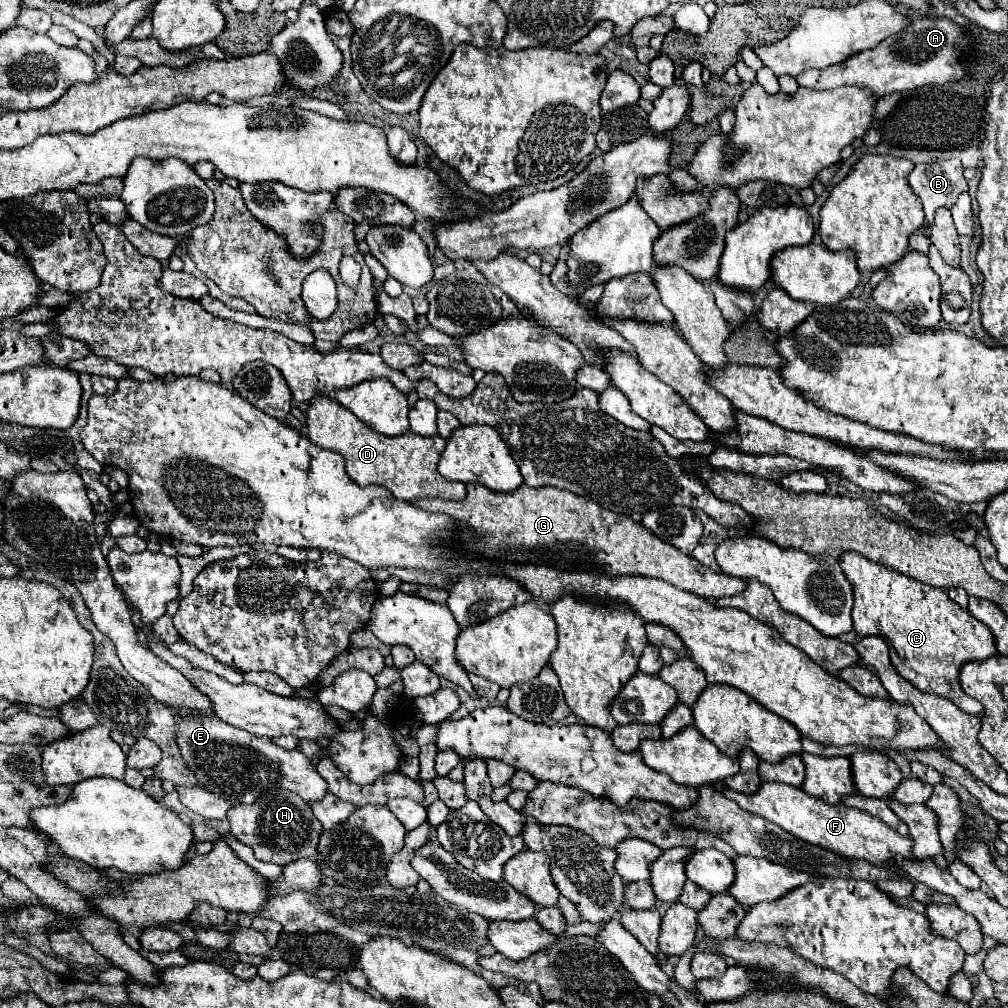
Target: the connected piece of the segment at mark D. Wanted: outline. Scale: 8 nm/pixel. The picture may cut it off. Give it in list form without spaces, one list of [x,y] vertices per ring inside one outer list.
[[[315,397],[307,407],[307,437],[323,449],[333,449],[345,457],[345,471],[349,477],[365,485],[381,485],[393,493],[395,499],[411,501],[415,497],[439,497],[439,499],[463,499],[465,483],[447,481],[437,471],[437,461],[445,447],[445,439],[439,435],[423,437],[417,433],[403,433],[395,437],[379,435],[359,421],[349,409],[343,409],[331,397]]]

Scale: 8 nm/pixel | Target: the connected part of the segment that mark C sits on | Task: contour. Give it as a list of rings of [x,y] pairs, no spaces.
[[[855,551],[839,557],[839,565],[853,585],[853,625],[861,637],[879,635],[889,643],[891,663],[901,677],[925,693],[935,693],[953,701],[959,709],[983,717],[981,703],[969,697],[959,685],[959,669],[967,661],[995,655],[991,631],[955,605],[945,589],[925,585],[903,573],[879,565]]]

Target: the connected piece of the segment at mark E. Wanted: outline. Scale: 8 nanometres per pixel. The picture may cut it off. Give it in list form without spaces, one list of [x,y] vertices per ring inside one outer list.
[[[207,713],[187,717],[175,715],[175,719],[175,741],[179,741],[179,751],[187,765],[191,765],[199,785],[213,795],[227,799],[231,805],[253,803],[259,793],[271,787],[293,791],[305,801],[319,801],[327,793],[327,783],[319,777],[311,759],[307,759],[299,749],[281,749],[267,737],[227,725],[219,717]]]

